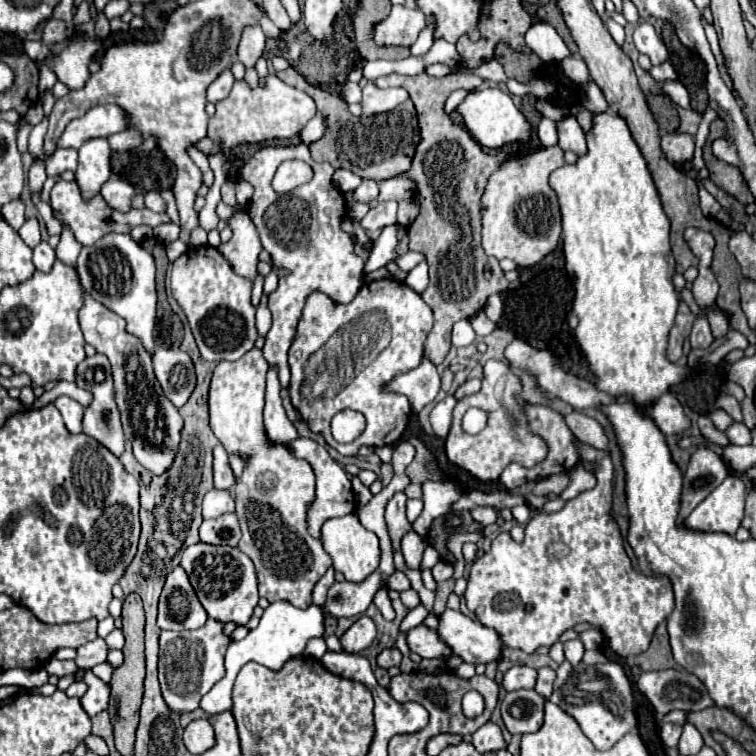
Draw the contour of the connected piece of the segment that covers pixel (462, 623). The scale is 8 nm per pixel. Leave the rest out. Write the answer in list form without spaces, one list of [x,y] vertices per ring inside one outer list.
[[[446,609],[440,615],[440,625],[436,633],[440,641],[446,643],[452,653],[460,655],[466,663],[496,661],[502,651],[502,643],[494,629],[472,621],[460,611]]]

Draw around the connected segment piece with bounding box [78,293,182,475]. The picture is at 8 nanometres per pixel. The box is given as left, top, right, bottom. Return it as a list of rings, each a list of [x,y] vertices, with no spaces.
[[[84,293],[84,307],[80,309],[80,327],[84,333],[86,343],[90,343],[98,353],[106,355],[112,365],[114,373],[114,387],[116,387],[116,401],[122,415],[122,427],[126,439],[132,443],[134,457],[152,473],[164,473],[176,453],[182,429],[182,417],[176,407],[164,397],[160,383],[152,371],[152,357],[142,347],[140,339],[134,339],[126,331],[126,321],[118,317],[114,311],[104,307],[102,303],[94,301],[88,293]]]

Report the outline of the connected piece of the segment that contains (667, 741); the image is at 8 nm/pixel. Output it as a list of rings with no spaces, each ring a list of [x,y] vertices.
[[[676,723],[662,725],[662,741],[666,747],[676,747],[680,735],[682,735],[682,725],[676,725]]]

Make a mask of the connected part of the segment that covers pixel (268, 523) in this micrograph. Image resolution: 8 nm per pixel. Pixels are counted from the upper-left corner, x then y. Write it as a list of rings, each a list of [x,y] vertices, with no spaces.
[[[252,347],[242,359],[222,361],[216,365],[208,391],[208,409],[210,409],[210,427],[220,439],[228,453],[248,455],[248,465],[236,485],[230,489],[236,501],[236,515],[242,527],[242,539],[238,549],[246,553],[256,565],[258,591],[260,597],[274,601],[288,601],[294,607],[306,609],[312,605],[312,591],[326,569],[332,565],[330,555],[324,551],[322,541],[314,539],[306,529],[306,505],[314,499],[314,473],[310,465],[302,459],[294,459],[286,445],[270,445],[264,435],[262,409],[264,409],[264,389],[266,389],[266,371],[268,363],[262,357],[262,351]]]

